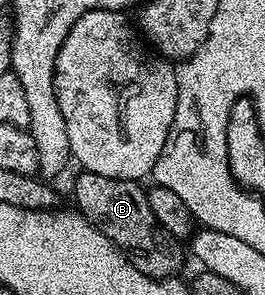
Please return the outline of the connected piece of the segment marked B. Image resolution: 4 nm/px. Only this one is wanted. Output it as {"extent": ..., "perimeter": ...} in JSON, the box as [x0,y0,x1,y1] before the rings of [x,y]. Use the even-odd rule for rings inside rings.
{"extent":[72,170,185,279],"perimeter":[[[81,170],[80,176],[76,179],[76,184],[72,187],[72,195],[76,198],[75,210],[79,211],[84,218],[89,219],[111,243],[119,249],[130,261],[138,273],[142,273],[151,279],[171,279],[177,274],[176,271],[184,263],[185,248],[181,240],[175,239],[162,225],[158,225],[158,217],[150,209],[147,190],[139,182],[130,179],[115,179],[114,177],[102,177],[102,173],[90,173]]]}

